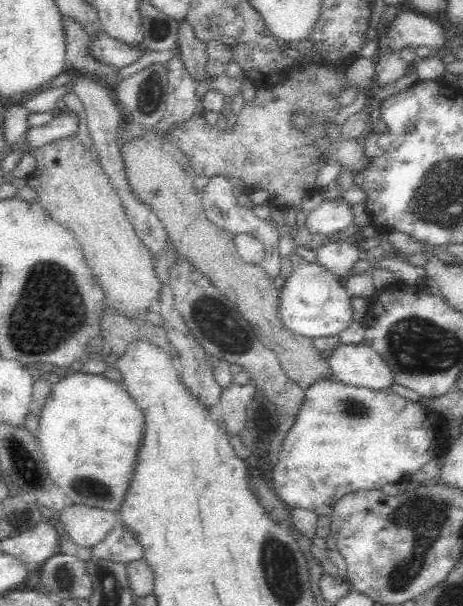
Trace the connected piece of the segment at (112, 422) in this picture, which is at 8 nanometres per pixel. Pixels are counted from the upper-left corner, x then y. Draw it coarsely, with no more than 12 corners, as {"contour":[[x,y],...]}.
{"contour":[[73,372],[37,440],[71,504],[117,514],[143,448],[122,383]]}

